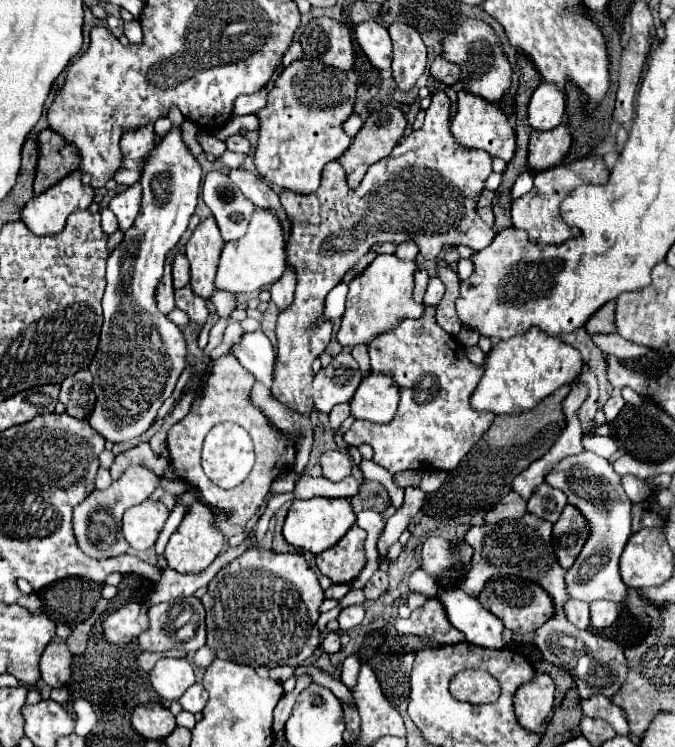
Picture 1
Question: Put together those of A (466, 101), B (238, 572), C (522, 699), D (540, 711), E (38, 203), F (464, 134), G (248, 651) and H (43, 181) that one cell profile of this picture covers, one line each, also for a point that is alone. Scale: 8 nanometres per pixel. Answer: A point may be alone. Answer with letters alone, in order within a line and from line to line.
A F
B G
C D
E
H

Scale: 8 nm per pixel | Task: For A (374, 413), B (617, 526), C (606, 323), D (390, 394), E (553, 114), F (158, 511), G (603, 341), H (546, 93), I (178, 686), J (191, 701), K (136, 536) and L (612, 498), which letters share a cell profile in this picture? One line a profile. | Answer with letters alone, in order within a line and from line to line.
A D
B L
C
E H
F K
G
I
J

